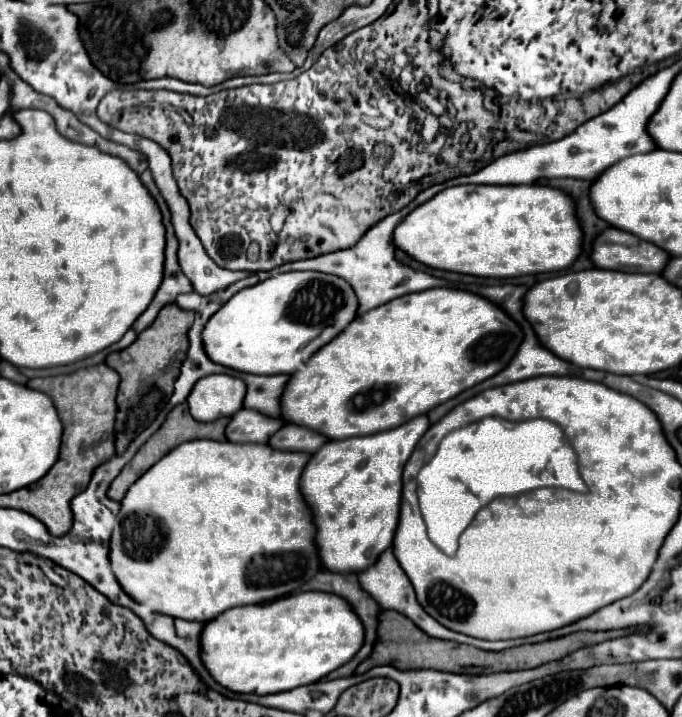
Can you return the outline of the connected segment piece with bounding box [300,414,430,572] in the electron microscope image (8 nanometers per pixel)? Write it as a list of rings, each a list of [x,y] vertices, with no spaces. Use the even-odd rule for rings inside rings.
[[[422,414],[386,432],[330,440],[310,458],[300,484],[316,516],[318,548],[322,548],[324,568],[362,572],[362,568],[374,564],[392,546],[400,516],[402,470],[428,428],[430,420]]]

